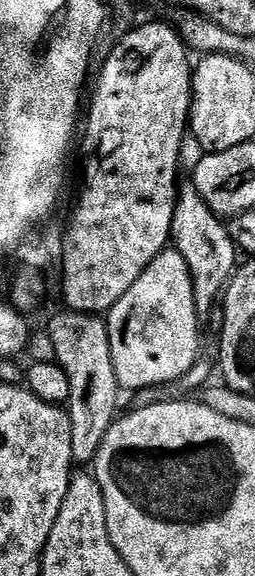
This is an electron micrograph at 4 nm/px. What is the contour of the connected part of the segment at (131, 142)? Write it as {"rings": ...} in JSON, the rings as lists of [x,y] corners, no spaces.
{"rings":[[[158,21],[154,23],[146,23],[134,31],[124,34],[117,40],[115,46],[103,60],[103,67],[98,75],[94,93],[90,101],[90,107],[86,109],[86,115],[91,119],[102,119],[102,103],[106,101],[114,101],[118,107],[124,107],[124,119],[130,119],[129,131],[126,134],[124,145],[120,149],[109,155],[108,158],[99,160],[97,165],[90,173],[90,177],[83,187],[76,207],[70,219],[70,227],[66,229],[65,240],[66,250],[63,257],[64,271],[60,288],[60,295],[66,298],[65,306],[71,311],[84,312],[86,314],[103,314],[109,312],[115,303],[120,301],[122,297],[136,283],[140,276],[146,271],[148,265],[155,260],[162,251],[167,250],[171,242],[171,225],[175,217],[175,205],[178,203],[180,194],[180,182],[178,183],[178,158],[182,155],[182,142],[185,141],[186,135],[188,139],[188,124],[190,122],[190,104],[192,102],[192,63],[190,67],[191,52],[187,50],[185,44],[182,43],[181,37],[177,30],[171,25],[168,26]]]}

